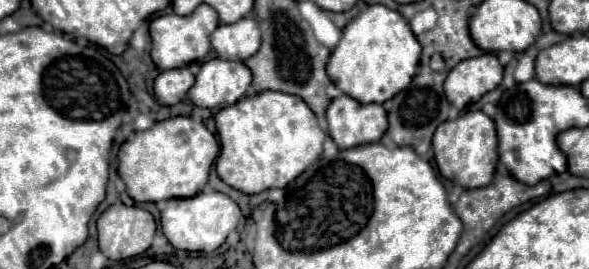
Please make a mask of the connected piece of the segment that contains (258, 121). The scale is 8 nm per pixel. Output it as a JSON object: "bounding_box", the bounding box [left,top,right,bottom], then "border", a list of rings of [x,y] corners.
{"bounding_box":[215,92,326,194],"border":[[[260,92],[254,98],[242,98],[240,102],[222,108],[216,114],[215,122],[216,134],[222,146],[215,160],[216,172],[228,186],[244,194],[260,194],[270,188],[284,188],[322,156],[322,144],[326,134],[318,126],[316,114],[300,96],[284,92]]]}

